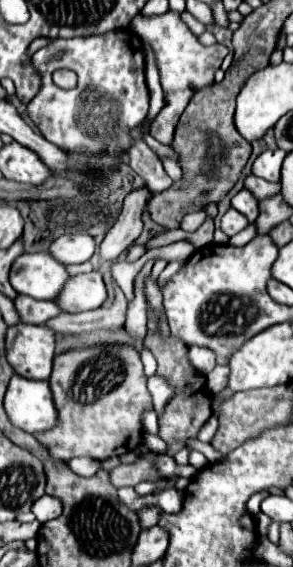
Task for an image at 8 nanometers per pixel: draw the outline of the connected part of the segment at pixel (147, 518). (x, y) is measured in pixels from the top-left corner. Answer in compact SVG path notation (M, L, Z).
M142 508L142 510L138 512L138 516L140 516L140 526L142 526L142 530L152 528L152 526L156 526L156 522L158 522L158 518L160 518L160 508Z

